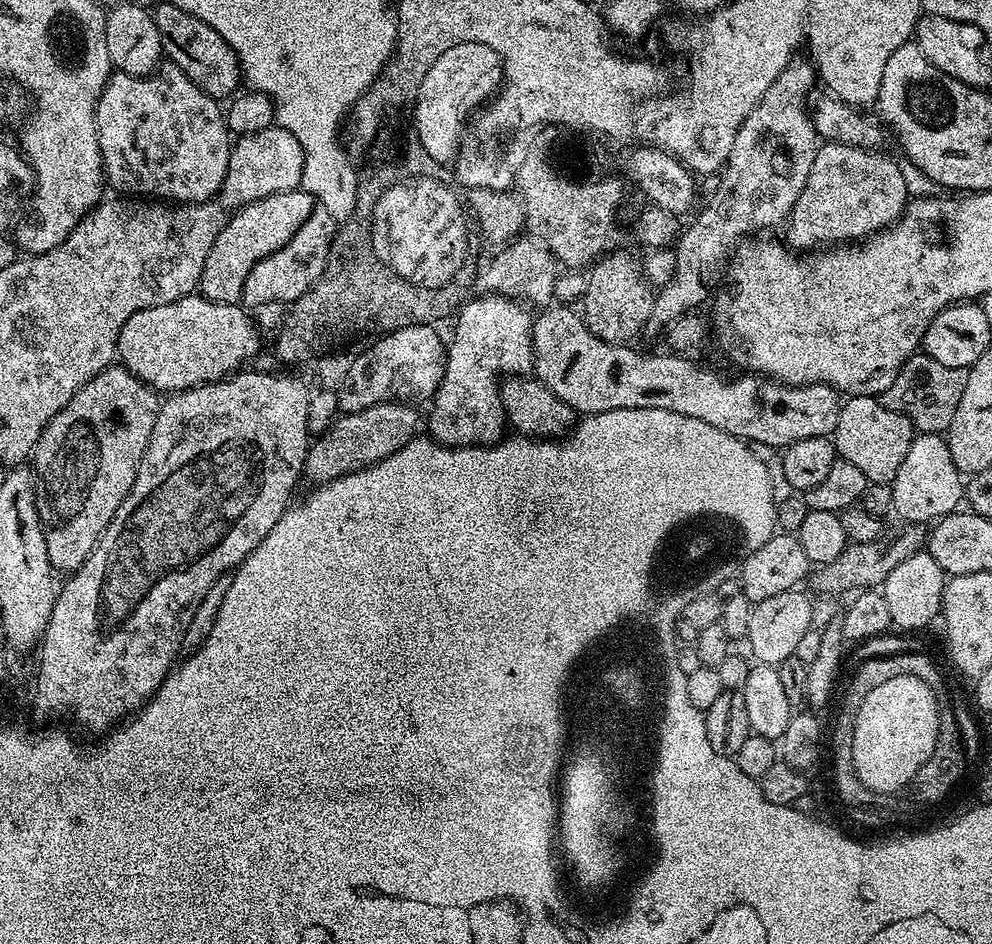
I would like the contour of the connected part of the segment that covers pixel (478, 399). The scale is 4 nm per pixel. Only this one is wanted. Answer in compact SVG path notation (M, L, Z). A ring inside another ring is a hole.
M480 294L477 300L467 304L468 301L455 313L456 333L446 344L444 377L430 401L432 413L426 416L427 435L449 448L500 443L506 429L500 397L501 379L503 376L523 376L534 364L534 316L521 301L511 296Z

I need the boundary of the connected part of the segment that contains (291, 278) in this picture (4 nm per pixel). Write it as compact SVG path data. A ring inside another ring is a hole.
M316 204L306 222L292 236L292 240L252 268L242 292L243 305L247 309L255 310L268 302L291 304L302 296L324 273L332 240L337 231L337 221L325 207Z

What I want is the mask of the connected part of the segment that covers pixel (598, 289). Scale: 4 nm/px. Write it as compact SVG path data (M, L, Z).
M609 251L591 265L582 315L590 331L598 338L611 344L628 344L644 332L652 313L654 292L645 279L641 261L636 261L628 252L616 251Z

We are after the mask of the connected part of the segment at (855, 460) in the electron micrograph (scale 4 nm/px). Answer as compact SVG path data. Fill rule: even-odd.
M875 395L848 396L841 403L838 426L834 433L837 457L858 466L858 470L866 474L869 484L891 484L892 479L898 474L898 466L902 466L903 460L906 459L906 450L910 450L913 439L914 429L911 422L902 414L880 403Z

